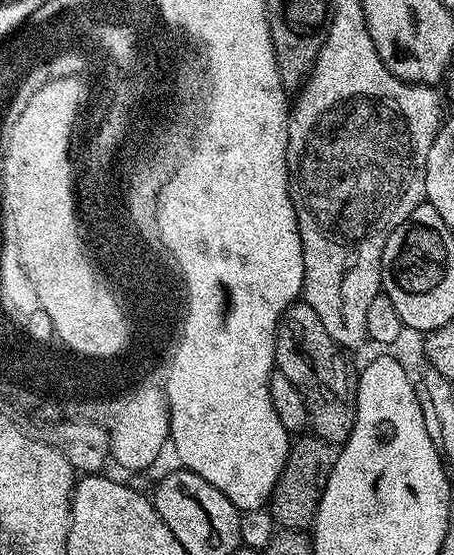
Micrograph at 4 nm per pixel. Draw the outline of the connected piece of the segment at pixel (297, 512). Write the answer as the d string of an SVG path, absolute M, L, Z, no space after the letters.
M304 435L291 442L282 475L278 475L278 483L270 498L270 512L280 529L304 531L315 522L330 471L336 462L336 454L333 442L323 441L315 435Z

